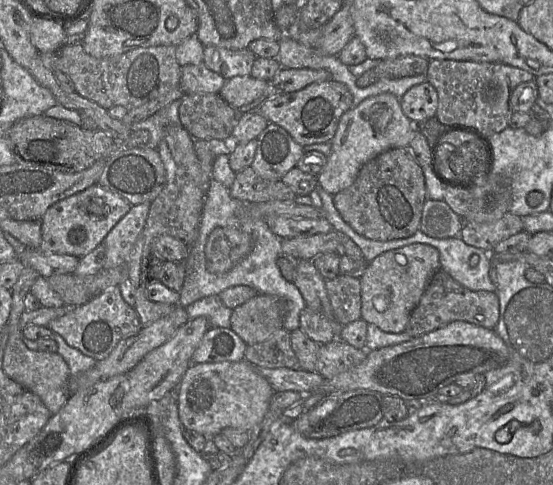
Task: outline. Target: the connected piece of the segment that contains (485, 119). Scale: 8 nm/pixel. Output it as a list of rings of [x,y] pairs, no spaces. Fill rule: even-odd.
[[[432,59],[426,78],[438,93],[435,116],[442,124],[470,125],[491,136],[509,126],[514,113],[511,96],[515,88],[521,83],[534,81],[535,76],[505,63]]]

